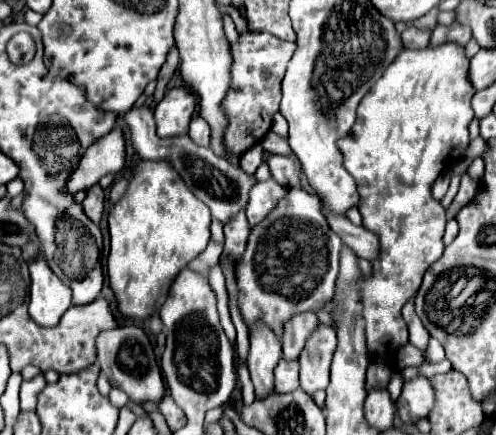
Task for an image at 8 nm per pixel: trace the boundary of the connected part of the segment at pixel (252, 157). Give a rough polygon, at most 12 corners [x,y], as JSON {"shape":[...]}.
{"shape":[[262,145],[254,146],[240,158],[240,166],[251,176],[263,163]]}

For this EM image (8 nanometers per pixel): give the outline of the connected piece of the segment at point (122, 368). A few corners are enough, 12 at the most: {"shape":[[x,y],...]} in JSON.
{"shape":[[137,325],[101,331],[97,361],[135,403],[165,395],[149,337]]}

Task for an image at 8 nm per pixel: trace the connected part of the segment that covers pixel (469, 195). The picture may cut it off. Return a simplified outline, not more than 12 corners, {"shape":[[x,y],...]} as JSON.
{"shape":[[467,173],[461,177],[461,187],[449,205],[449,217],[469,203],[479,183]]}

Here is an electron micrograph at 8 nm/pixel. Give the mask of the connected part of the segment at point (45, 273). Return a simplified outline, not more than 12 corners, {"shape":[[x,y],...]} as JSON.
{"shape":[[41,255],[29,261],[29,315],[55,327],[71,289]]}

